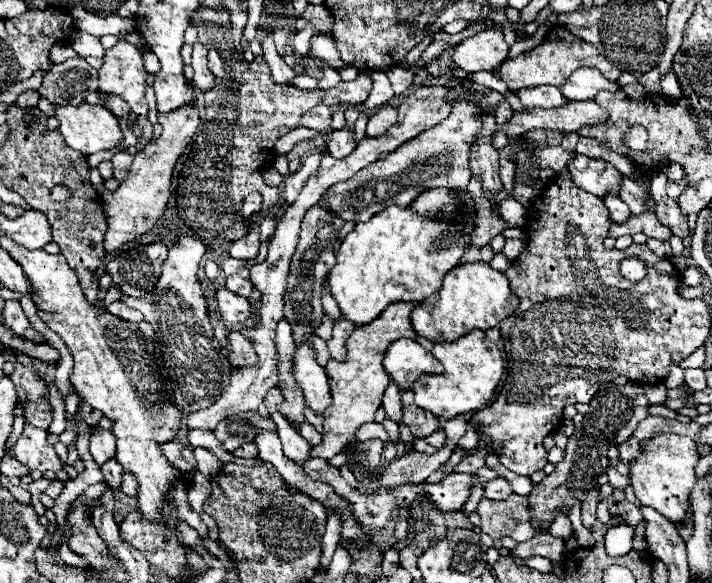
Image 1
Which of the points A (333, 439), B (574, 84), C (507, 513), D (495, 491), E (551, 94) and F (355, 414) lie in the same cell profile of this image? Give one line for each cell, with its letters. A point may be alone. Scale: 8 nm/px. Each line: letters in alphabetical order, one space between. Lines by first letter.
A F
B
C
D
E

